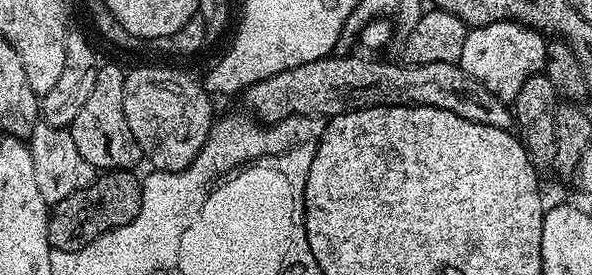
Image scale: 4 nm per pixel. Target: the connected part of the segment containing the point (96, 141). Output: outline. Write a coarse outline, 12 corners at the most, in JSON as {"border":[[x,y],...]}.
{"border":[[99,65],[68,127],[95,171],[143,161],[124,116],[127,71]]}

